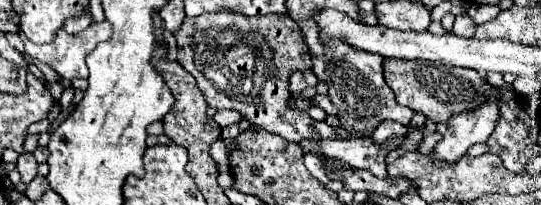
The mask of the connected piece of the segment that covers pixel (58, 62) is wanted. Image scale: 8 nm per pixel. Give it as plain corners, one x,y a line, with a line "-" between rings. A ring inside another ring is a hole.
103,20
73,36
67,34
65,30
59,30
55,42
43,44
43,46
33,44
25,38
23,32
19,32
19,36
24,42
25,54
29,58
45,62
49,68
59,72
61,78
73,80
73,78
87,78
85,58
93,50
93,46
97,46
99,42
111,36
111,28
109,28
109,22

